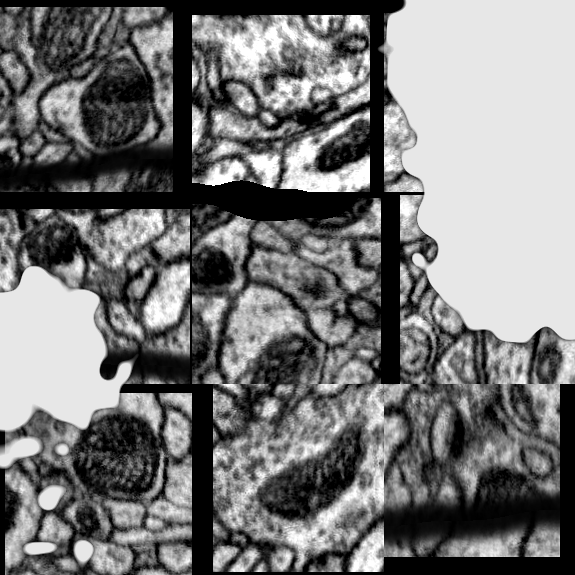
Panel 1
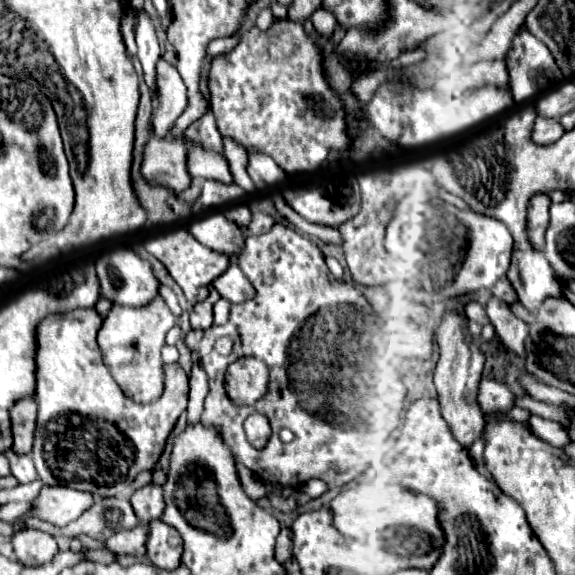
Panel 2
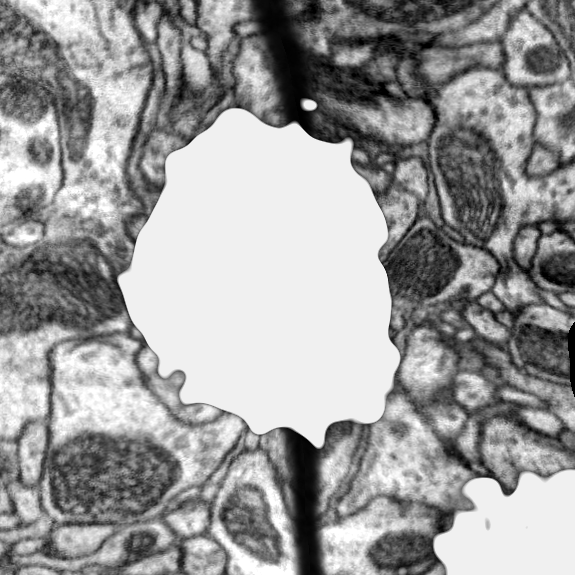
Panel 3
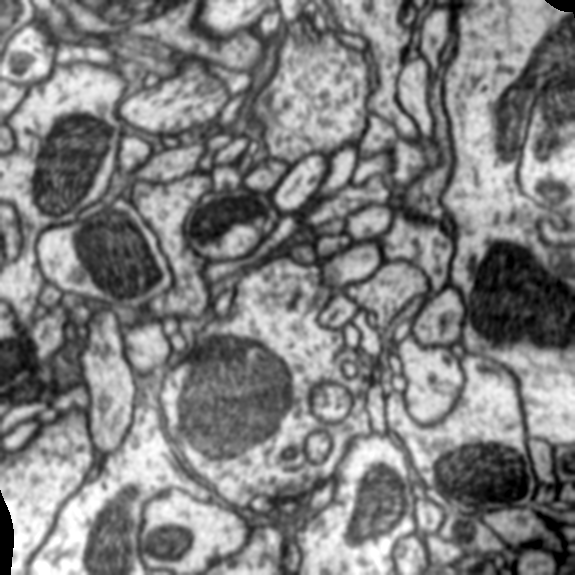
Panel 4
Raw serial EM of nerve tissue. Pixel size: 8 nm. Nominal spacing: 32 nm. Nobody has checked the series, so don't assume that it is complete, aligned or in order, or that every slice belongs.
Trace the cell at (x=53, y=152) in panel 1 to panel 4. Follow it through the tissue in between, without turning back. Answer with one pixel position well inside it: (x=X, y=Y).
(x=47, y=337)

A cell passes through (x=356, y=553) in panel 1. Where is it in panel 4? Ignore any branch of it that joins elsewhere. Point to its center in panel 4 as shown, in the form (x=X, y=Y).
(x=305, y=178)

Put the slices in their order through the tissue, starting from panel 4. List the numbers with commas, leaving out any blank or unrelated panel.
4, 2, 3, 1

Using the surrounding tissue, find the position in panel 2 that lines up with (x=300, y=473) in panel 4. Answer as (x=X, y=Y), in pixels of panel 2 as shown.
(x=274, y=458)

